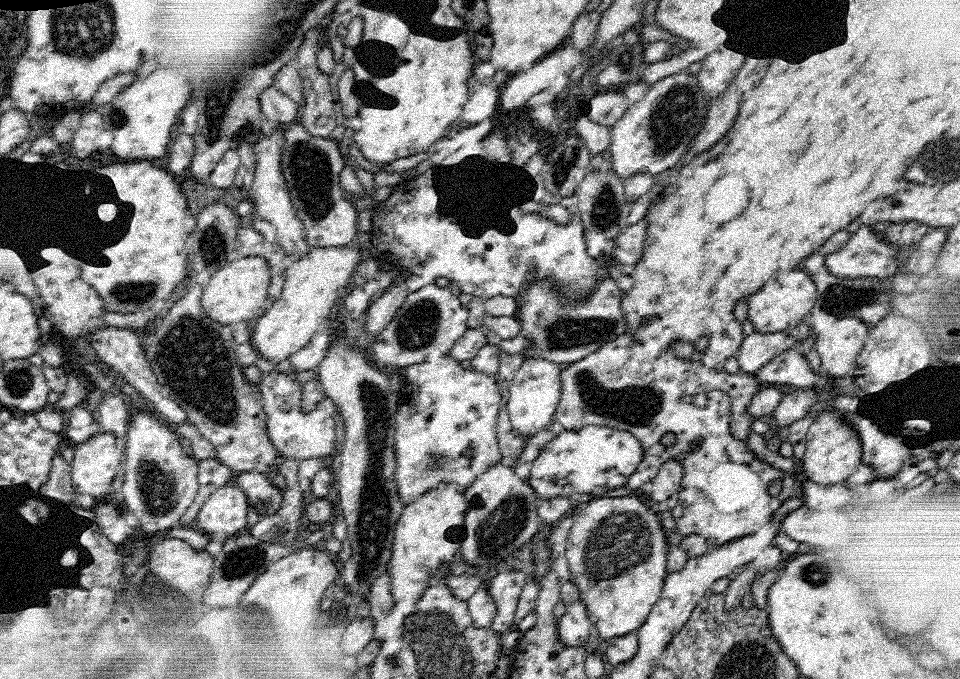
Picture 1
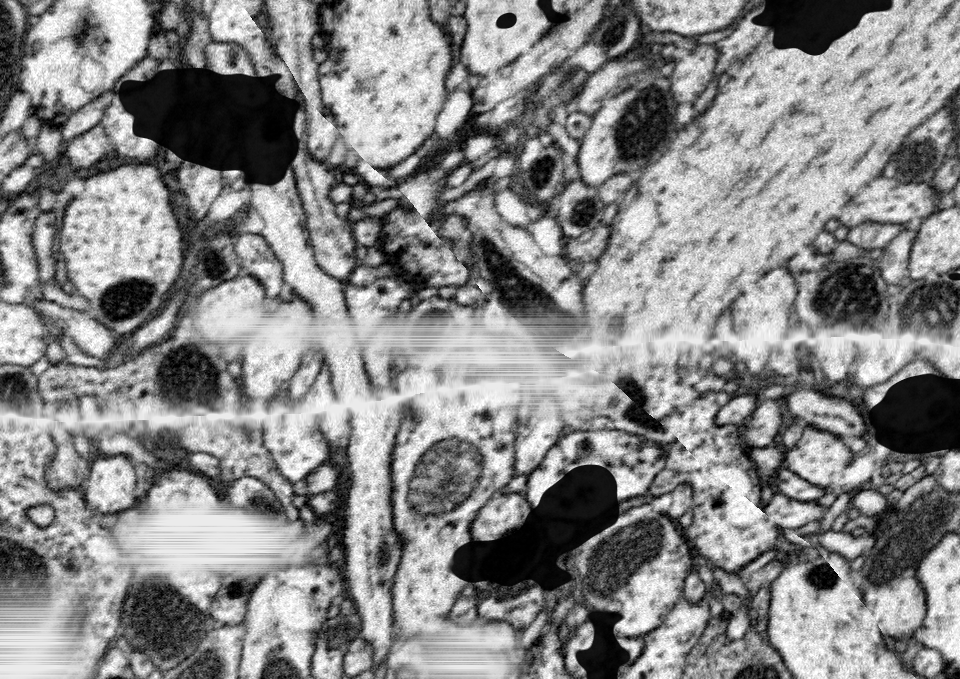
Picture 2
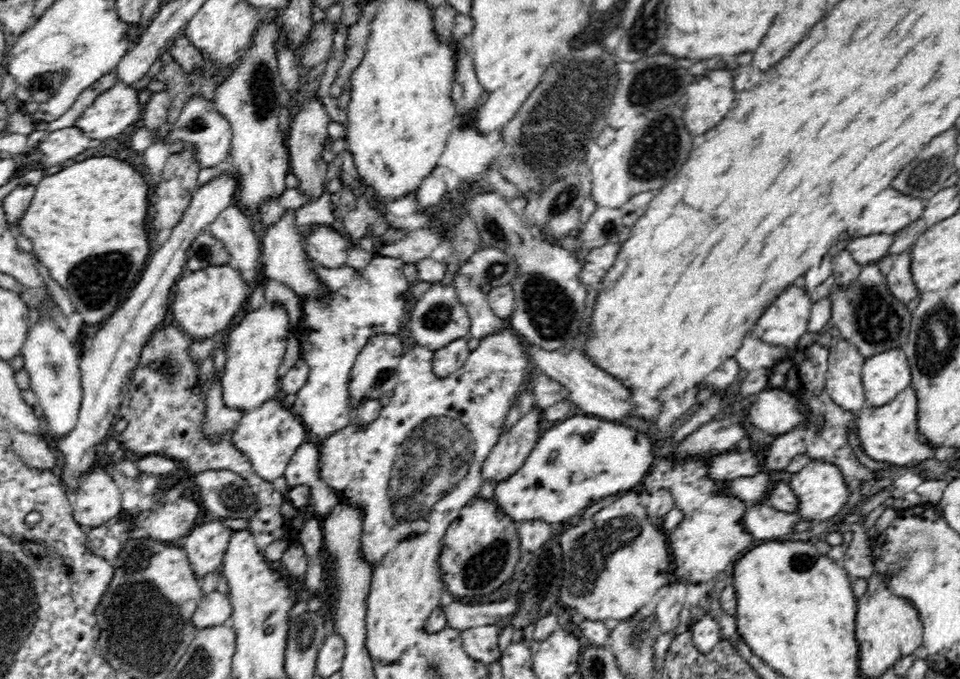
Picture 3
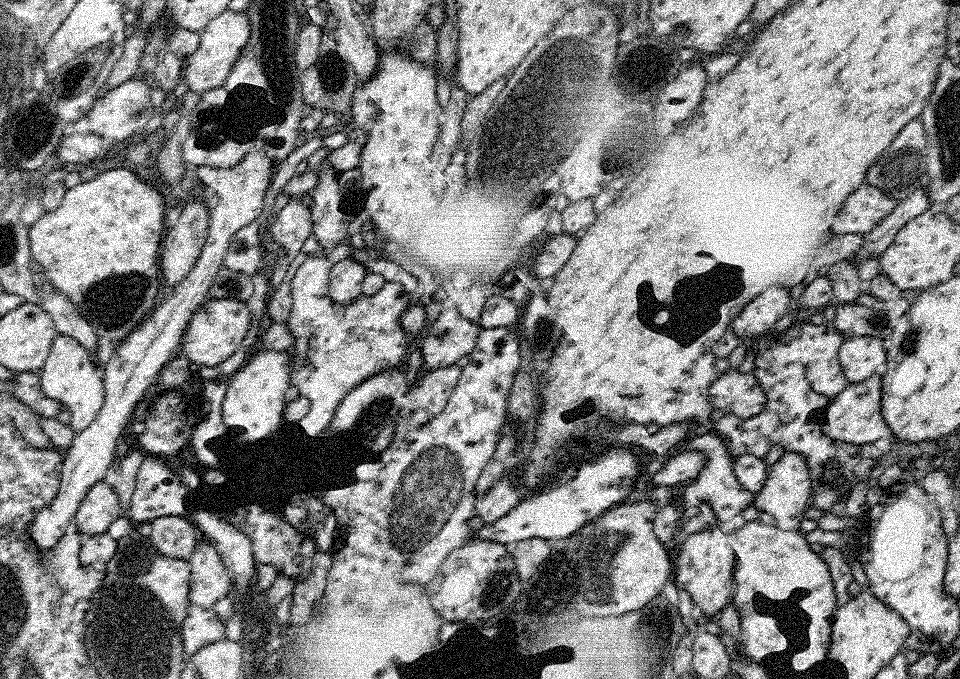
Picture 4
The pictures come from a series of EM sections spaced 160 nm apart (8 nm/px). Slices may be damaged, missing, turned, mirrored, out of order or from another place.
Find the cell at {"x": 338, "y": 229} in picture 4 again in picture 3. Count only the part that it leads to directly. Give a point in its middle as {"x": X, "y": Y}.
{"x": 307, "y": 137}

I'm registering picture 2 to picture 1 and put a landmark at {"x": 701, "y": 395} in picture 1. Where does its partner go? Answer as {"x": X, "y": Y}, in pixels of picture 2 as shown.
{"x": 698, "y": 385}

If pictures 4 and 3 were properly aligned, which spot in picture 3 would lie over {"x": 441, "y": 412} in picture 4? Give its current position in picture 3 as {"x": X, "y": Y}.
{"x": 439, "y": 391}

